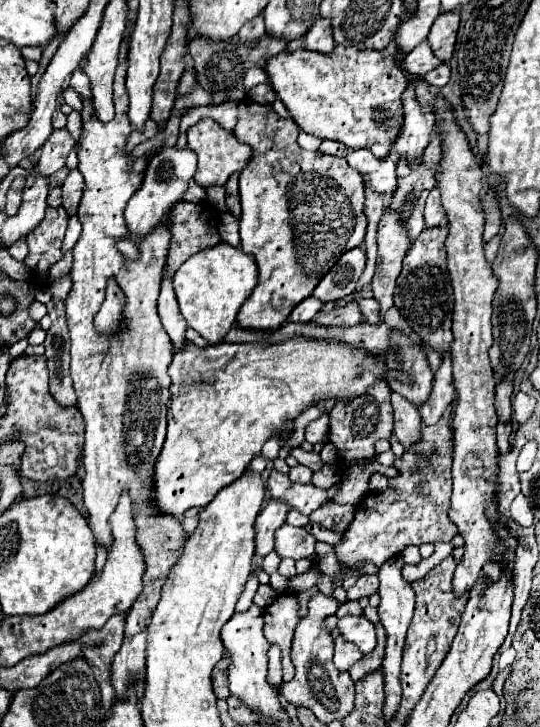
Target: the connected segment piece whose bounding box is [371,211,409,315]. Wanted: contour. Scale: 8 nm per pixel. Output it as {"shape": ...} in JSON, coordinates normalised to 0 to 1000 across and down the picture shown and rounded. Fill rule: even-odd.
{"shape":[[[713,290],[702,318],[698,318],[698,370],[687,387],[691,409],[706,417],[706,433],[728,420],[731,387],[743,376],[743,359],[757,343],[757,329],[750,329],[750,309],[731,293]]]}

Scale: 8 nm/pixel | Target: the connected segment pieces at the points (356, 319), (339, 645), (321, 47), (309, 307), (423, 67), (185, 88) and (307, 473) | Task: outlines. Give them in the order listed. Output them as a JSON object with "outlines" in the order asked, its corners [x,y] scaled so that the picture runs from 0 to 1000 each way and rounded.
{"outlines":[[[[650,414],[639,422],[620,422],[613,431],[591,431],[583,442],[594,447],[661,447],[672,442],[672,431],[665,417]]],[[[635,876],[620,879],[620,901],[617,901],[617,912],[628,923],[643,923],[654,912],[661,912],[672,904],[672,898],[661,893],[661,887],[639,882]]],[[[591,23],[580,37],[572,40],[572,45],[565,48],[565,65],[572,70],[587,70],[587,73],[613,73],[620,67],[617,59],[617,48],[613,48],[613,34],[606,26]]],[[[569,409],[565,414],[557,414],[554,420],[546,420],[546,425],[535,433],[535,442],[576,442],[587,428],[594,425],[594,414],[587,414],[583,409]]],[[[783,56],[780,62],[772,62],[761,73],[754,73],[746,81],[743,81],[743,87],[739,87],[739,92],[757,103],[757,100],[791,100],[791,98],[798,98],[802,92],[809,92],[813,89],[813,84],[809,84],[809,78],[802,76],[802,70],[798,70],[798,65],[791,62],[791,56]]],[[[343,98],[343,100],[335,103],[335,109],[331,109],[331,122],[328,122],[328,128],[331,128],[331,131],[350,128],[350,125],[357,125],[357,117],[361,117],[361,100],[357,100],[357,98]]],[[[550,640],[535,648],[535,659],[550,662],[550,664],[576,664],[576,656],[580,656],[580,648],[565,640]]]]}

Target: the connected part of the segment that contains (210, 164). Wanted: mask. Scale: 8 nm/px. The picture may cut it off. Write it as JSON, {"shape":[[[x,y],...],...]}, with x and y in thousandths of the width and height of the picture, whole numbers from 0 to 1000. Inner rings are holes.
{"shape":[[[372,164],[365,172],[346,177],[346,191],[350,191],[350,205],[365,213],[369,227],[361,238],[361,252],[372,257],[394,257],[394,254],[417,254],[424,241],[446,238],[457,224],[465,221],[465,205],[461,199],[450,199],[435,191],[428,180],[417,180],[402,166],[394,164]]]}

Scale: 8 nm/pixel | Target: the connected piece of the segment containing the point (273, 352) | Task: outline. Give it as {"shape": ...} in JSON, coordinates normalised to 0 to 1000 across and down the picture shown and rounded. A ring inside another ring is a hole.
{"shape":[[[546,461],[531,469],[509,472],[509,475],[487,475],[487,472],[420,472],[409,469],[402,475],[383,475],[383,477],[365,477],[361,472],[346,469],[346,475],[339,475],[335,480],[320,483],[320,497],[317,497],[317,554],[313,554],[313,568],[309,568],[309,604],[306,612],[298,618],[294,634],[291,634],[291,645],[287,645],[287,695],[298,706],[313,706],[320,711],[331,711],[354,700],[354,697],[380,697],[394,689],[394,684],[420,667],[428,667],[431,662],[439,662],[465,640],[465,634],[483,623],[487,609],[502,601],[502,598],[524,598],[528,587],[535,579],[550,576],[561,565],[569,565],[580,557],[594,557],[606,549],[617,552],[635,552],[646,554],[654,549],[661,549],[665,543],[672,543],[691,527],[698,524],[761,524],[761,516],[743,510],[743,508],[720,508],[713,497],[702,497],[698,488],[691,488],[680,480],[635,472],[635,469],[602,469],[602,466],[580,466],[580,464],[561,464],[561,461]]]}

